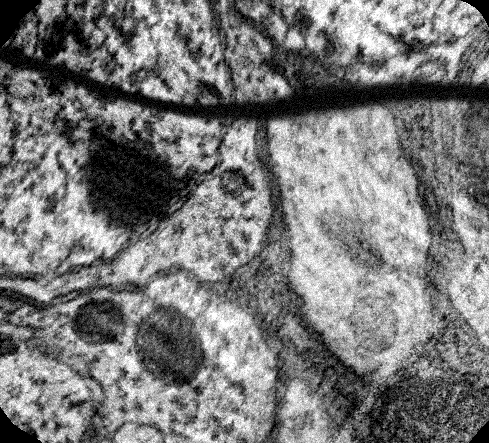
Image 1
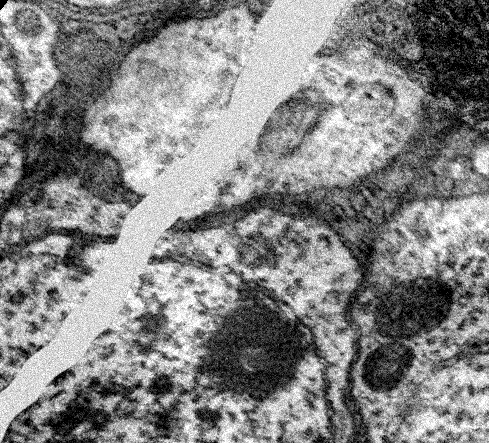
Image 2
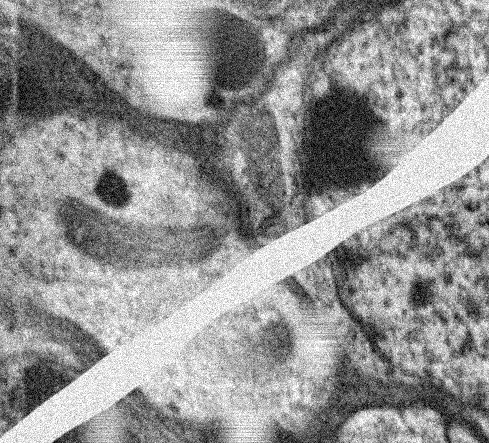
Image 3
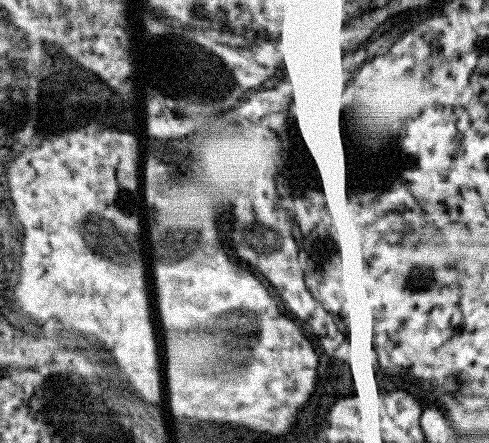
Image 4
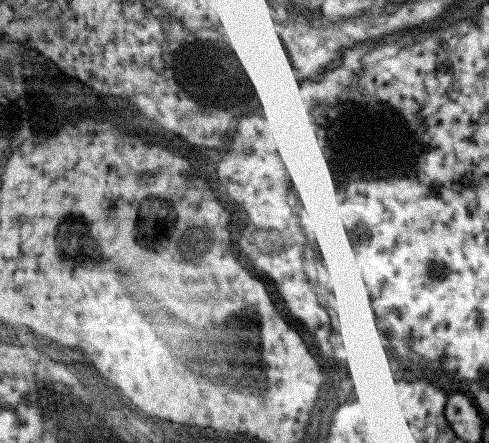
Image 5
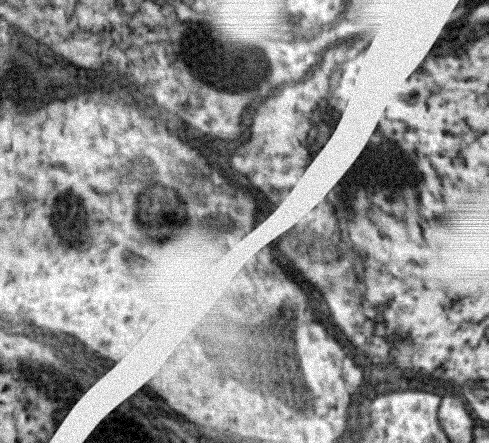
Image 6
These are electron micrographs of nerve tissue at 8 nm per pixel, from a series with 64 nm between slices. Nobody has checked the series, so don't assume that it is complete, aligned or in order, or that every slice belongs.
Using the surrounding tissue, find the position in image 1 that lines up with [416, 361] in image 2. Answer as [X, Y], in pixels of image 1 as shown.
[99, 350]

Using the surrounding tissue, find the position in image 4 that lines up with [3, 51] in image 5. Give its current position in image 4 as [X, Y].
[24, 47]

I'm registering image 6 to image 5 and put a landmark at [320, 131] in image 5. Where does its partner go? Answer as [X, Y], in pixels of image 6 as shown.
[298, 131]

